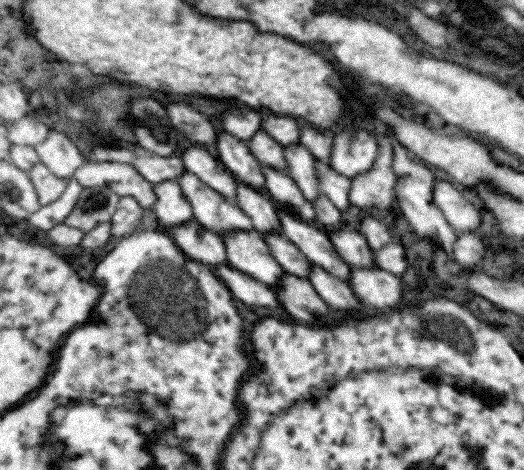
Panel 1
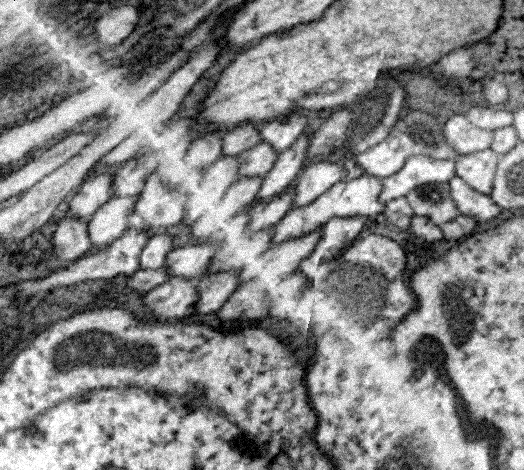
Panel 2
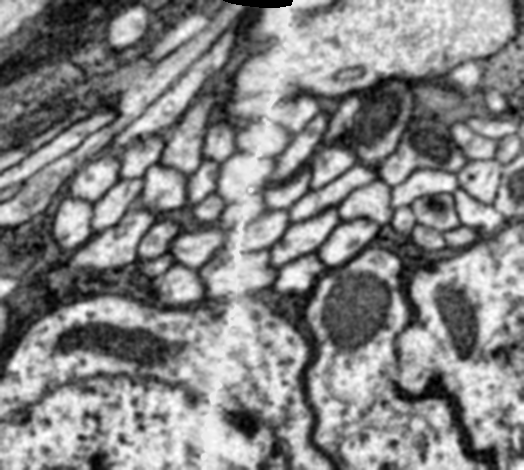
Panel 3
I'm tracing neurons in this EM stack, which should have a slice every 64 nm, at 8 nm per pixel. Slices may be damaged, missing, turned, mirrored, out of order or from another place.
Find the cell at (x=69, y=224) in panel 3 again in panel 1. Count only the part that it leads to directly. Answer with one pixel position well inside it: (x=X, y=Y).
(x=466, y=252)

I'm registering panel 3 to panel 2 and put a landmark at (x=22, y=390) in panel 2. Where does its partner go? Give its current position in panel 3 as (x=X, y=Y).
(x=17, y=380)

